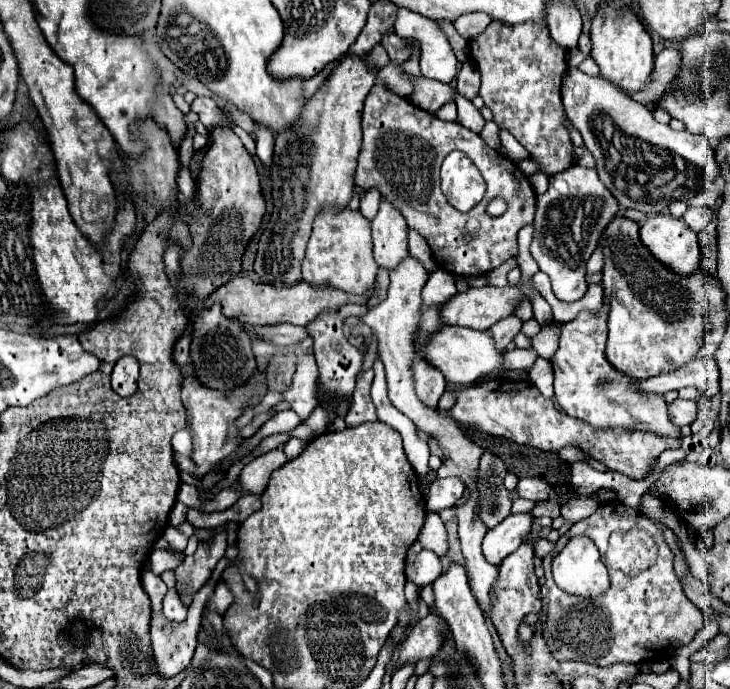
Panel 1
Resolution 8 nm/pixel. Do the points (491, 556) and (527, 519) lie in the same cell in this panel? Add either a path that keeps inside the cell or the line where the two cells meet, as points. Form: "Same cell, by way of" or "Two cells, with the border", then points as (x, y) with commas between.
Same cell, by way of (493, 551)

